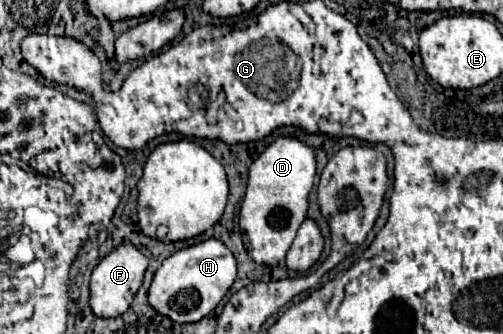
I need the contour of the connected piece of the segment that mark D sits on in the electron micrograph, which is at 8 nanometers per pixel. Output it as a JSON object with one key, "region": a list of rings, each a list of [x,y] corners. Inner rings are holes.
{"region":[[[279,137],[271,143],[249,167],[247,191],[239,211],[239,227],[247,237],[249,255],[255,263],[277,265],[285,261],[285,253],[291,247],[297,229],[307,217],[309,191],[315,179],[315,153],[305,143]]]}

